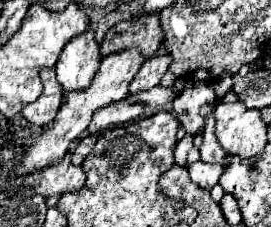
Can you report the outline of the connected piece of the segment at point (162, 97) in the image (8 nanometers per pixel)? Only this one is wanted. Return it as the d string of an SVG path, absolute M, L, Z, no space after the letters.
M154 86L152 90L142 92L142 94L134 94L130 98L136 100L136 102L142 102L142 104L150 104L150 106L166 106L168 102L172 102L174 96L176 96L176 90L174 88Z

